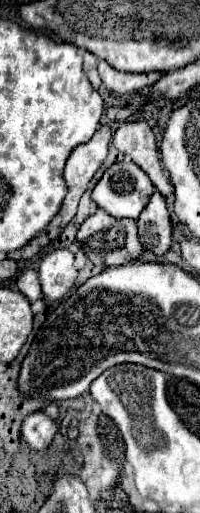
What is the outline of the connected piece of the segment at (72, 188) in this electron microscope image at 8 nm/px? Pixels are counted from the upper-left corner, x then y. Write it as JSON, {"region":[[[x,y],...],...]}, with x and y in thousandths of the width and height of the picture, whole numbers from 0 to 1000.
{"region":[[[510,244],[510,248],[490,248],[490,255],[470,259],[470,267],[450,275],[390,283],[350,298],[350,310],[340,310],[330,329],[320,329],[340,380],[310,396],[310,407],[290,411],[300,431],[310,431],[300,442],[340,439],[350,427],[380,419],[390,392],[400,392],[410,376],[430,372],[470,337],[510,326],[510,318],[540,302],[550,275],[560,275],[560,251],[550,251],[550,244]]]}

